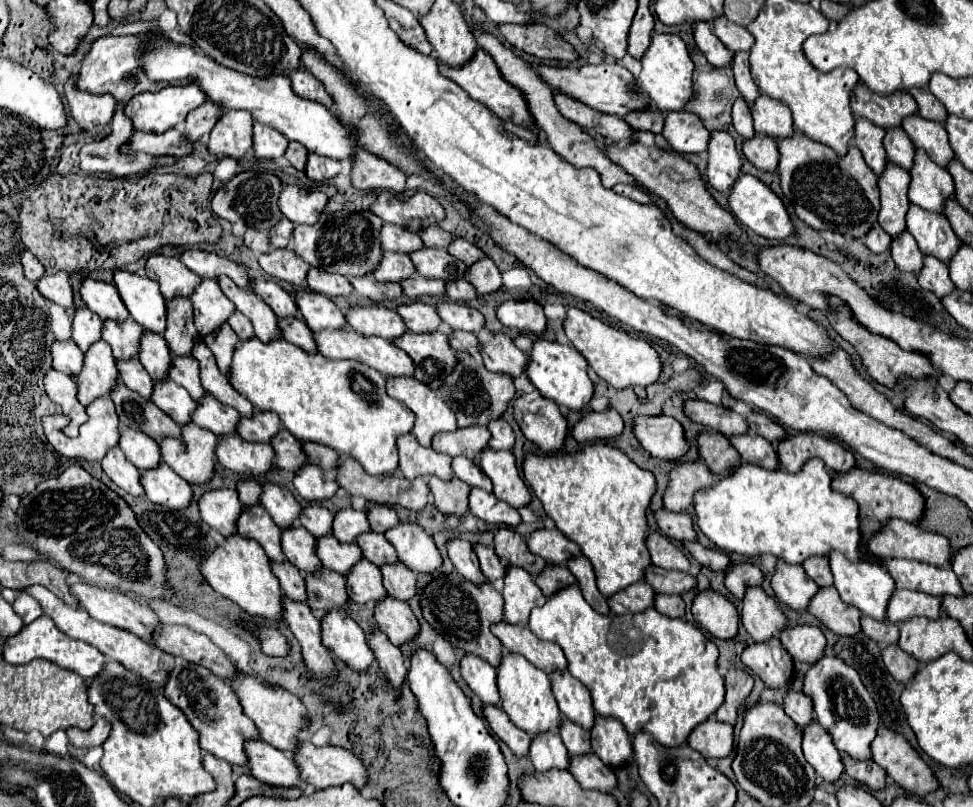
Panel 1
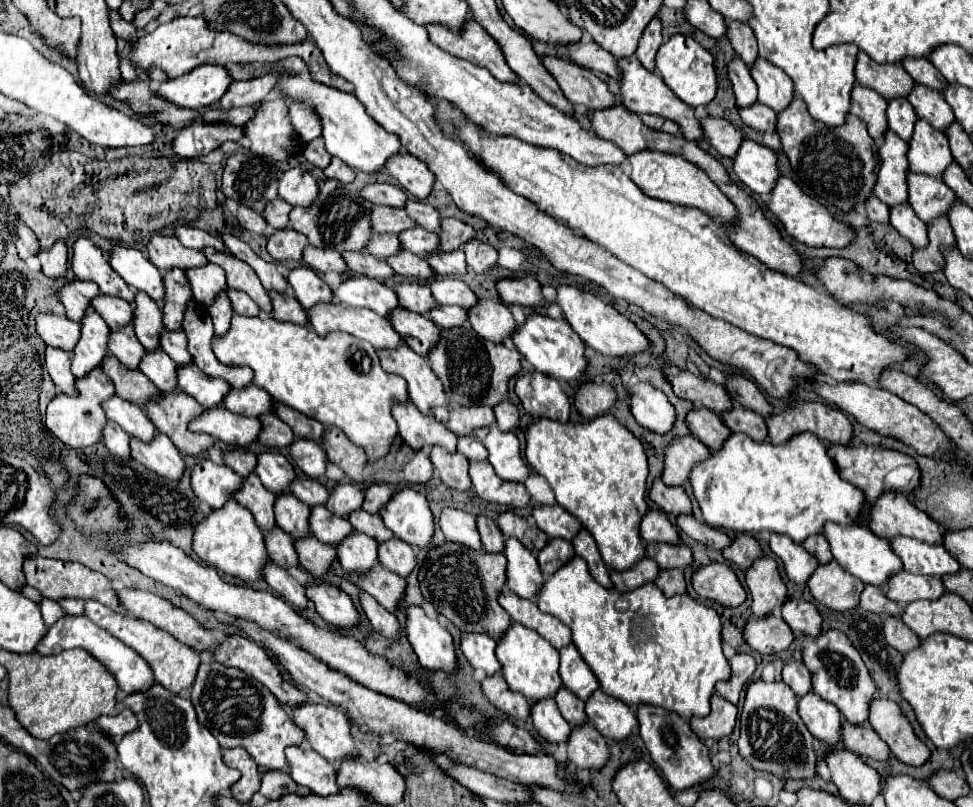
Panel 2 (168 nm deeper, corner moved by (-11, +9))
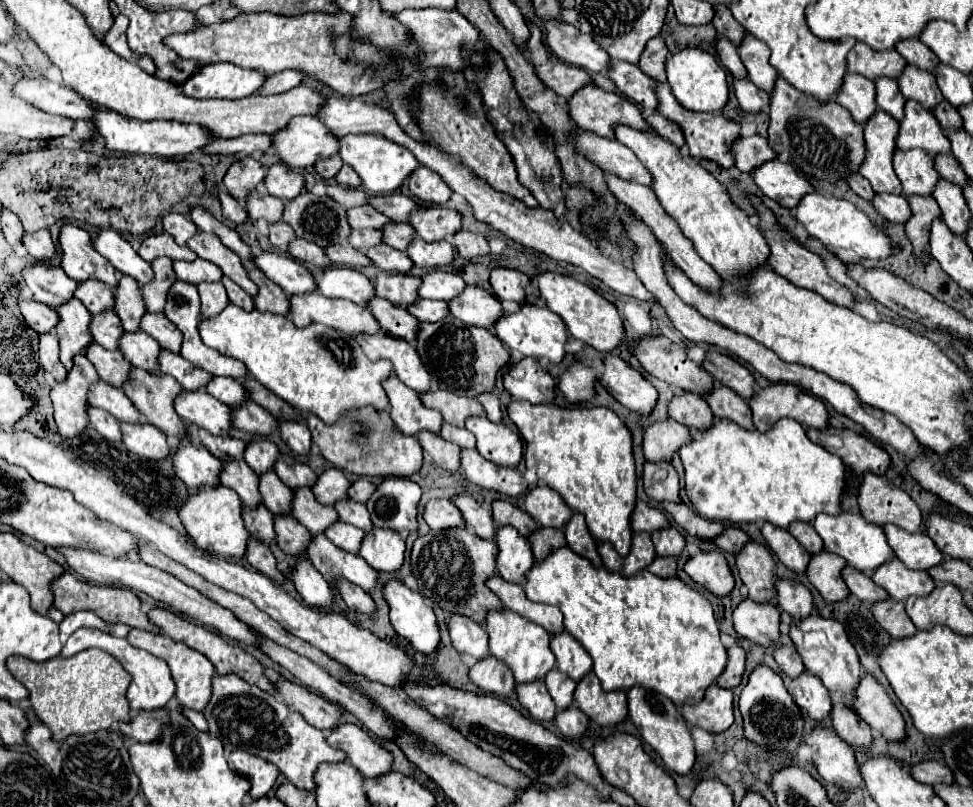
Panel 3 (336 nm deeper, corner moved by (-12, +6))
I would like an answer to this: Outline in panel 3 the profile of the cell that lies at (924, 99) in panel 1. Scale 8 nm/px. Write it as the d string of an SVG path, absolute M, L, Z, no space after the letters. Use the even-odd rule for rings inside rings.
M909 38L909 40L901 40L897 42L897 52L907 60L907 64L915 64L923 70L933 72L935 66L939 64L939 58L935 56L933 50L929 50L929 46L925 46L919 38Z

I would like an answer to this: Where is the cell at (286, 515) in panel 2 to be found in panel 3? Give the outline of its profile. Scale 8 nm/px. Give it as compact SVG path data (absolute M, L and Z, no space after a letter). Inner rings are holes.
M273 470L259 476L259 492L263 498L263 504L273 514L289 514L291 512L291 500L293 492L287 488Z

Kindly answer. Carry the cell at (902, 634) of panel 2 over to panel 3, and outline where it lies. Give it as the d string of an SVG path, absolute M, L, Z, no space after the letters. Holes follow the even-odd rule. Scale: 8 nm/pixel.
M879 600L873 602L871 612L875 616L875 620L893 636L893 638L907 638L913 636L917 632L915 624L909 620L907 612L905 612L905 602L897 602L897 600Z

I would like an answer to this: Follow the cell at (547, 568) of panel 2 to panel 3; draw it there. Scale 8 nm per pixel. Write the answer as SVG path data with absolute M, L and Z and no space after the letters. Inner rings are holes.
M537 528L531 536L529 536L529 542L531 542L531 550L535 554L537 560L543 560L545 556L551 554L551 550L557 550L561 546L565 546L565 536L563 536L563 530L557 530L557 528Z

